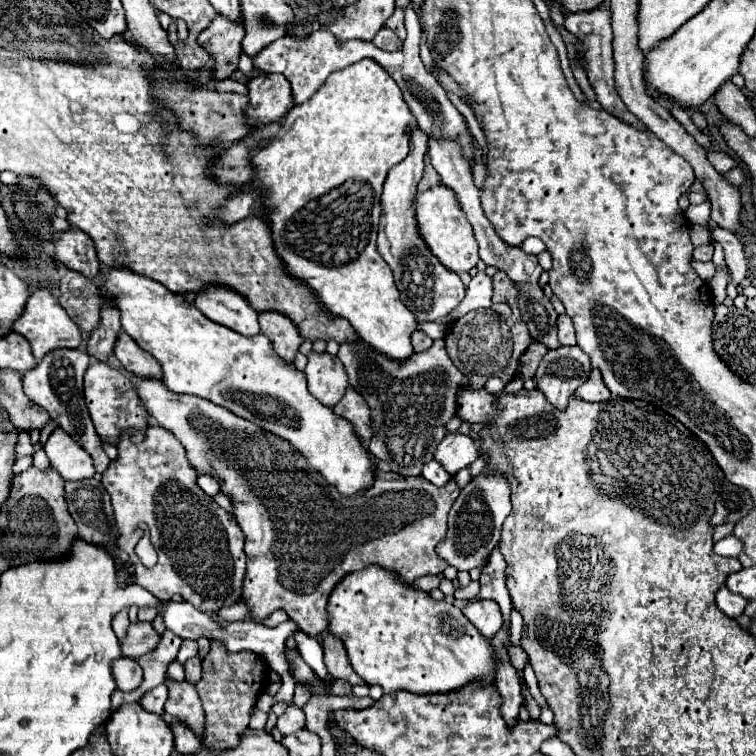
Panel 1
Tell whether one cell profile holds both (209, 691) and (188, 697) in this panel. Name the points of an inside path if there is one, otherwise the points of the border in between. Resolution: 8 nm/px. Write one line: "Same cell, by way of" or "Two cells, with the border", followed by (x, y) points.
Two cells, with the border (196, 687), (196, 690), (199, 694), (199, 699), (201, 700), (203, 706), (203, 711), (205, 712), (205, 729), (203, 741)

